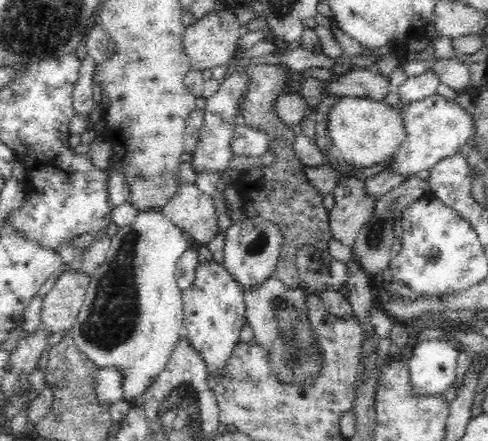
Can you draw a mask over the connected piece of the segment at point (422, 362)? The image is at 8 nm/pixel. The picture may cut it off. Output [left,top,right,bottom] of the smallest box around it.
[408,337,459,396]

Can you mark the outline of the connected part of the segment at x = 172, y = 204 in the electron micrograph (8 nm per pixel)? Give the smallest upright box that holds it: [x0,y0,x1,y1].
[163,183,220,244]

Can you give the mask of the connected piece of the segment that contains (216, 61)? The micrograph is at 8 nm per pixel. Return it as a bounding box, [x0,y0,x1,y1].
[183,8,247,71]

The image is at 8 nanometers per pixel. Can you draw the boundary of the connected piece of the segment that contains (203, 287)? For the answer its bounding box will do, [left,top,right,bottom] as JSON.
[182,261,247,384]

